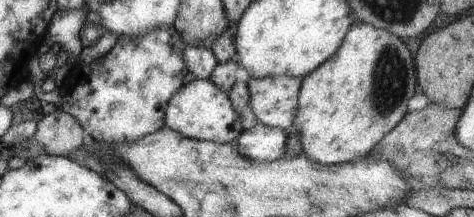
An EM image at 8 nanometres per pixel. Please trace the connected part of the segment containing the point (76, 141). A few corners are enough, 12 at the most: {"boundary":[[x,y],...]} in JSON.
{"boundary":[[57,110],[38,121],[34,140],[47,155],[69,157],[86,136]]}

